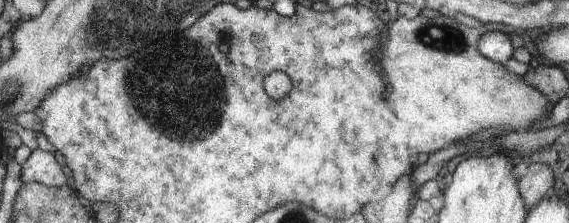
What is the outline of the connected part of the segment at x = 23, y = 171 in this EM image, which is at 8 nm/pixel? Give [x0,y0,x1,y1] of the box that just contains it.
[20,148,65,187]

